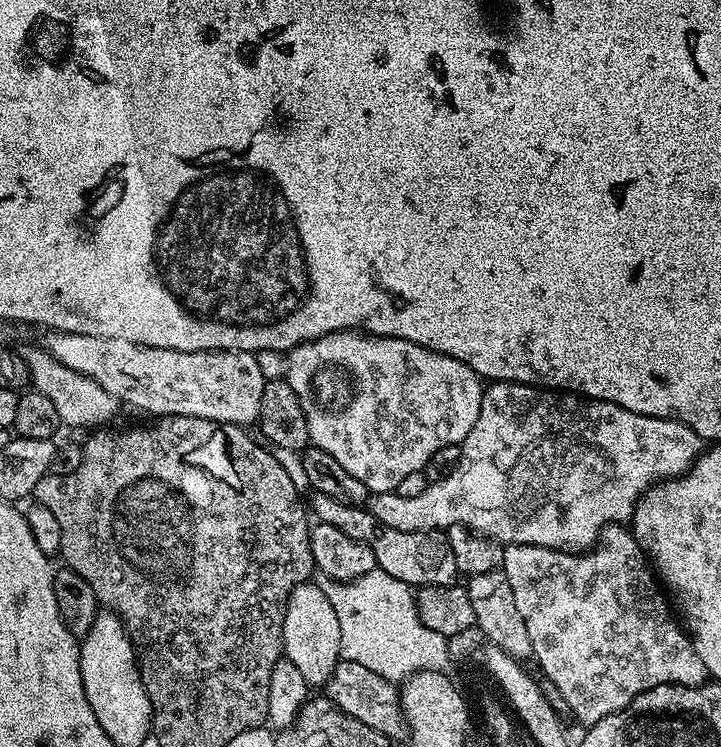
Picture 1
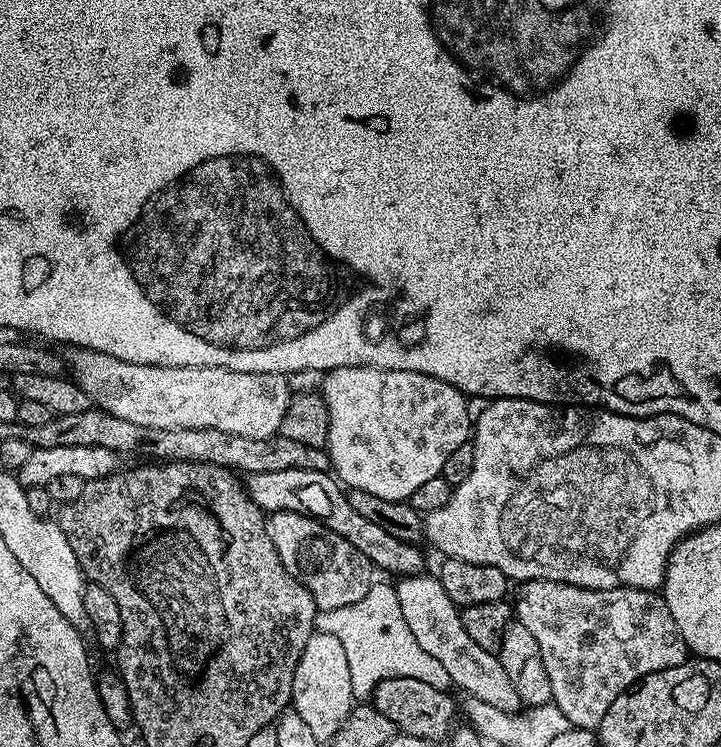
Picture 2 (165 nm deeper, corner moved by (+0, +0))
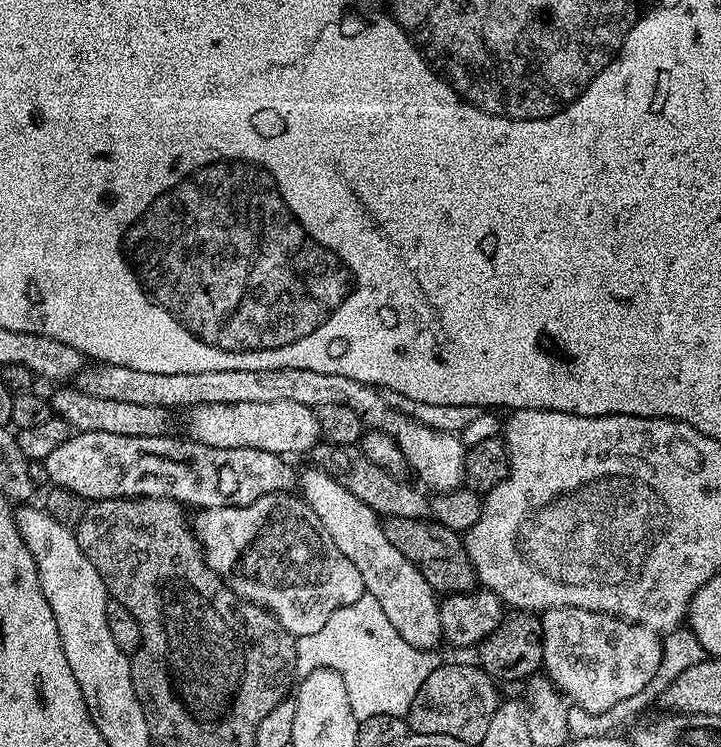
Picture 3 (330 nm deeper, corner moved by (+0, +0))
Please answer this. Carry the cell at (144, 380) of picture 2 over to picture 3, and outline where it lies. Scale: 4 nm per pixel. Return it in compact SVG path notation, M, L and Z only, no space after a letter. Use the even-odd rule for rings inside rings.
M298 402L197 404L187 416L187 435L200 444L215 448L249 448L284 456L288 452L311 453L322 440L315 411L301 406Z

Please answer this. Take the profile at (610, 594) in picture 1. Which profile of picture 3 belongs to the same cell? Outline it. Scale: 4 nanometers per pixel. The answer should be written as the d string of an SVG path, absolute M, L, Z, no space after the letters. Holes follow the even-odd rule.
M547 608L540 616L543 671L572 704L605 712L638 694L662 662L661 637L645 624L581 608Z

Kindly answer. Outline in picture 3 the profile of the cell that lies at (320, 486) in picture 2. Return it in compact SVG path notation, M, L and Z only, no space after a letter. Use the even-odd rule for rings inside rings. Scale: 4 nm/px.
M76 432L69 435L58 450L43 460L50 481L57 488L65 488L80 495L84 501L113 500L114 498L166 498L176 500L193 509L225 508L226 506L246 506L258 502L266 494L292 492L298 484L297 469L287 464L284 456L266 450L249 448L215 448L200 444L197 440L183 438L175 440L175 435L158 438L126 438L122 434L98 434L97 432Z

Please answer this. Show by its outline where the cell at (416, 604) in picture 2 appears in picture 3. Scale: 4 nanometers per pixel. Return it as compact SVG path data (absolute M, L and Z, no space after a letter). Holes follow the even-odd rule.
M308 466L305 472L298 476L298 488L302 493L302 499L309 504L322 518L322 526L326 526L326 534L334 541L334 546L358 566L358 574L362 574L362 582L367 595L372 596L386 610L386 618L390 618L390 626L398 630L415 648L429 650L439 649L442 644L440 631L440 605L438 594L422 578L422 570L397 550L386 538L386 530L381 517L377 516L366 502L358 502L354 494L342 482L338 482L330 474L326 474L321 468Z

